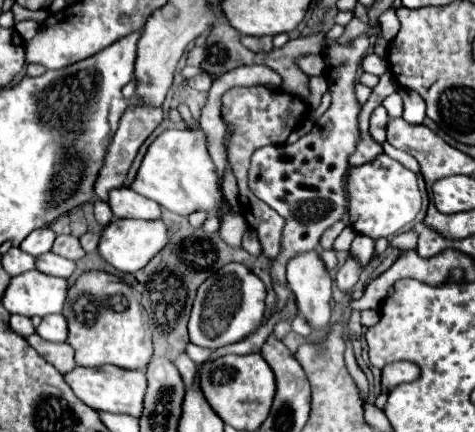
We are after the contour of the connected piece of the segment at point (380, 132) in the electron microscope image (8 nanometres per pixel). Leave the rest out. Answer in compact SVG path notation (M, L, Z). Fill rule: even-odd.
M377 106L375 110L373 110L373 114L371 114L371 136L379 142L379 144L383 144L385 142L385 132L387 132L387 124L389 124L389 114L387 114L387 110L383 108L383 106Z

